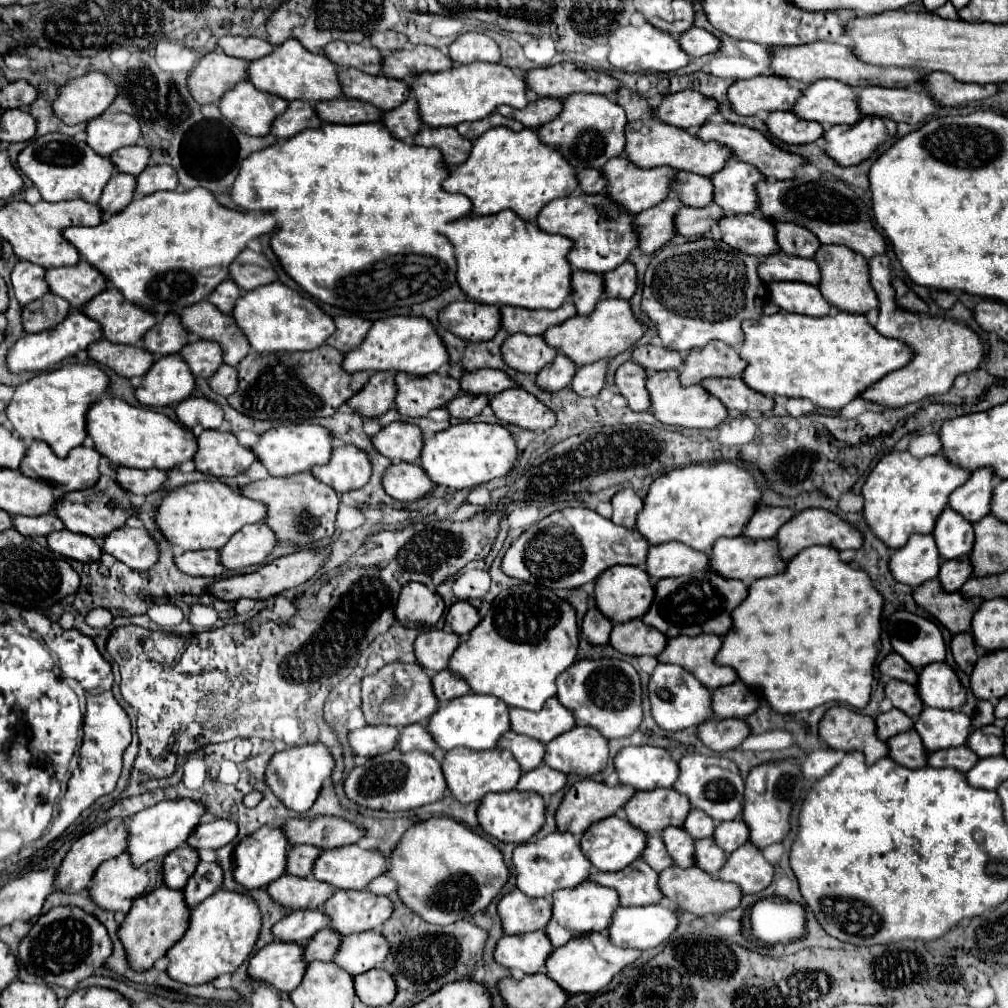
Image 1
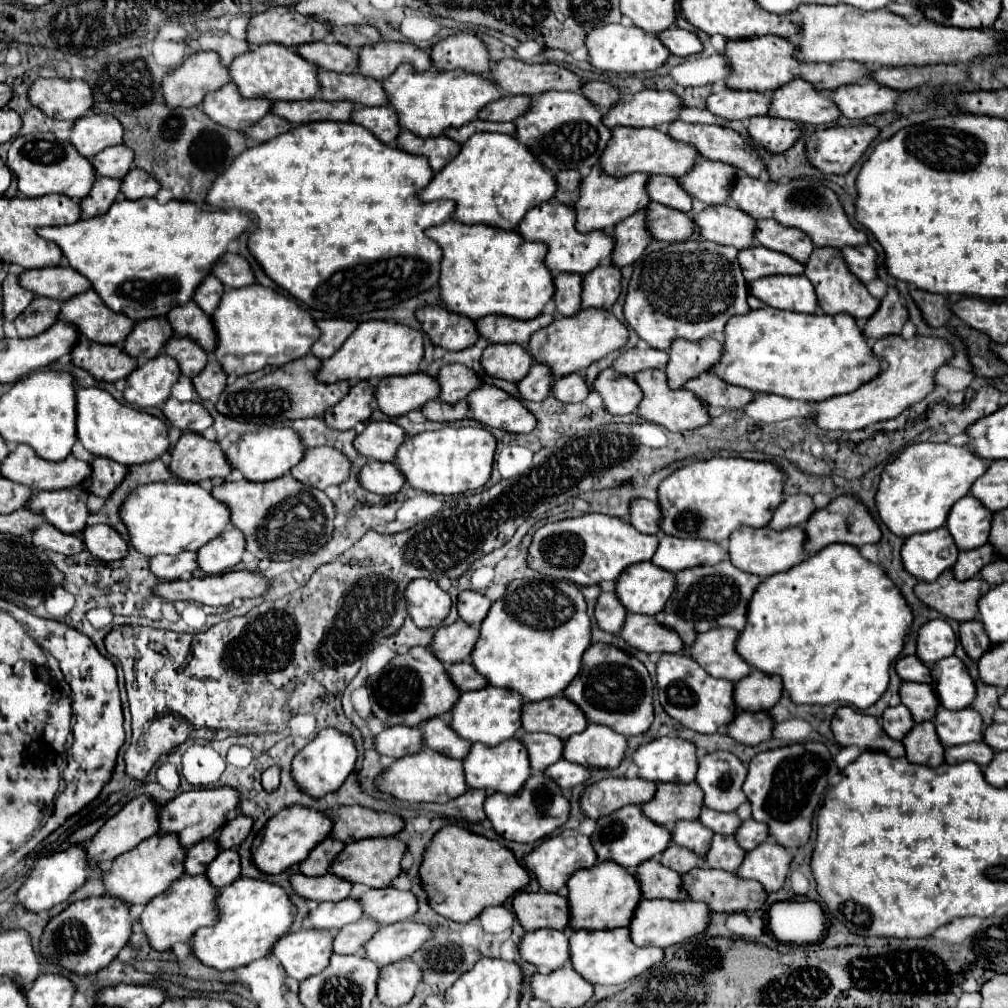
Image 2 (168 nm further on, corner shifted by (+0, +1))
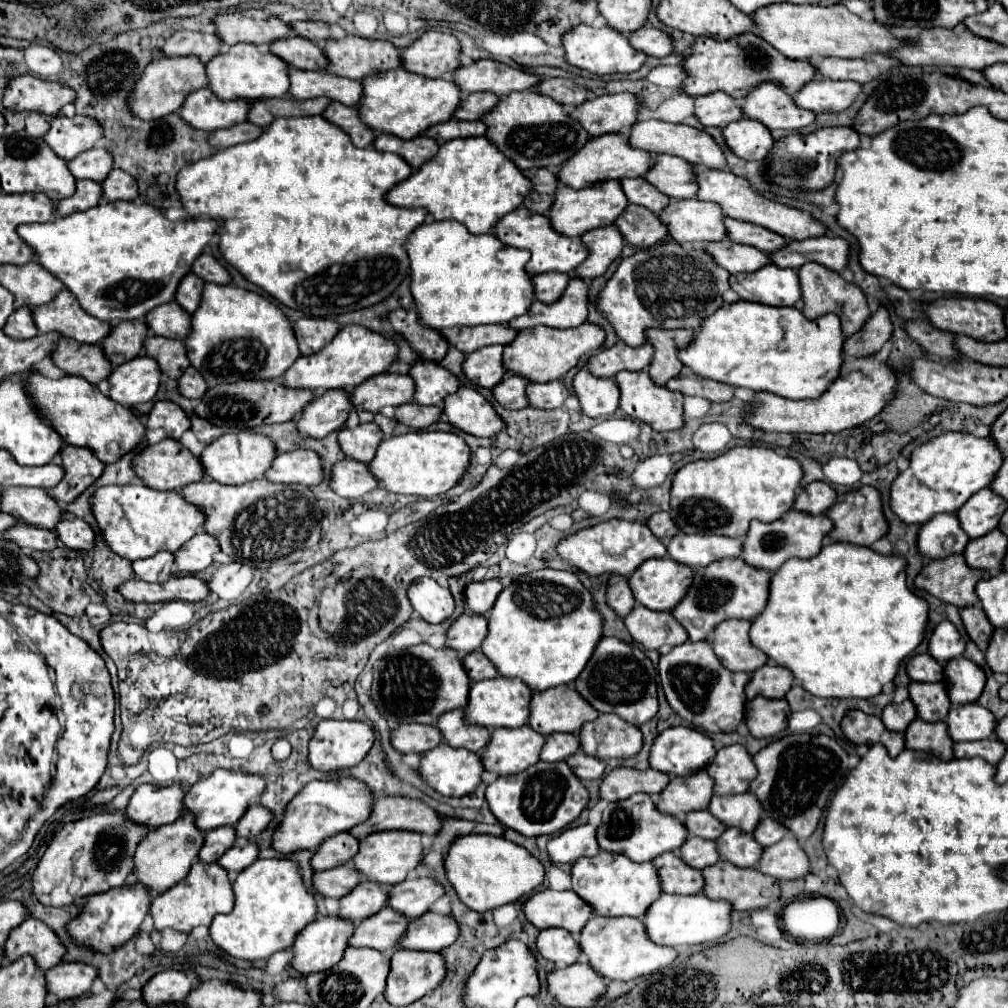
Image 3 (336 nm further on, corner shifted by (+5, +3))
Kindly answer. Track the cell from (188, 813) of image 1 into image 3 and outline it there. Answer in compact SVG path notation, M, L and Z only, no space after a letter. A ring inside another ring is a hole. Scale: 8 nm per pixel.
M216 769L208 779L194 783L186 793L186 811L196 815L196 827L206 833L220 825L234 825L246 813L246 807L252 799L258 799L266 789L266 779L262 775L250 775L240 771Z

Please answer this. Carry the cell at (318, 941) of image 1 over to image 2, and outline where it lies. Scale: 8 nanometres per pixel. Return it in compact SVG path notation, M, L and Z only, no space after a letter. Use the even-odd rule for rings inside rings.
M361 917L361 921L355 921L351 925L345 925L337 931L333 941L333 953L339 955L353 955L363 949L363 943L371 939L371 935L377 931L377 923L373 923L367 917Z

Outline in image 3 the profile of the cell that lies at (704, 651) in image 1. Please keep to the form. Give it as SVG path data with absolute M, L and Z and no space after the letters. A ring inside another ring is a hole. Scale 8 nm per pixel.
M728 619L722 621L710 635L710 643L714 647L716 657L730 671L752 673L768 663L768 657L750 643L750 625L752 621L746 619Z

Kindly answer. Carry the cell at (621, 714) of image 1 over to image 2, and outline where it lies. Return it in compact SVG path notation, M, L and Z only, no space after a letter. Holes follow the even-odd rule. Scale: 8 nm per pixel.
M591 645L583 655L579 675L565 687L563 695L583 709L589 723L607 725L625 737L645 733L653 721L653 683L645 665L613 645Z

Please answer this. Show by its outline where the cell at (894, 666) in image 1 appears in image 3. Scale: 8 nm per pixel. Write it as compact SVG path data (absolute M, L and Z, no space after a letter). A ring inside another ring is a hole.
M916 655L908 663L912 681L944 681L944 667L932 655Z

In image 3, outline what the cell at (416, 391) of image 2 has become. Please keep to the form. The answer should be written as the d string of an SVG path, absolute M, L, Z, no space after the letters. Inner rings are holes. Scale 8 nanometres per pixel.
M382 373L374 379L366 379L350 393L350 401L356 409L366 409L378 413L382 407L398 407L412 401L414 381L400 373Z

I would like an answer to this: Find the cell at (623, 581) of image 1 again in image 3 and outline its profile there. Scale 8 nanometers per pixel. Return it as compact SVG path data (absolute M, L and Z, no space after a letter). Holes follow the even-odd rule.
M670 557L644 561L630 577L636 601L654 611L672 611L684 599L696 571Z

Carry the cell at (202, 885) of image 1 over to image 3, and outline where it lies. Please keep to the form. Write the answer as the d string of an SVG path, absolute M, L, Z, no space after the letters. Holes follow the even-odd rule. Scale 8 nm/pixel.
M248 839L248 841L244 841L244 843L236 843L234 847L230 847L230 849L218 859L218 863L220 863L228 873L236 875L236 873L244 871L250 863L254 863L254 861L258 859L258 853L260 853L258 843L252 841L252 839Z

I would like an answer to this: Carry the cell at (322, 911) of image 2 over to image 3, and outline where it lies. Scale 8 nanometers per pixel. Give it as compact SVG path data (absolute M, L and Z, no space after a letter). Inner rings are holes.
M362 881L352 893L340 901L340 917L360 923L362 919L378 913L386 907L386 887L380 883Z

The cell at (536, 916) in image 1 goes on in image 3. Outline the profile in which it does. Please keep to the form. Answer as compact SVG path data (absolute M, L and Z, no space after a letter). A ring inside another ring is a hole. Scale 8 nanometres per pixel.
M554 889L534 893L522 909L538 929L562 927L574 937L578 937L578 931L582 931L586 921L594 915L594 909L584 899L578 899L574 891Z

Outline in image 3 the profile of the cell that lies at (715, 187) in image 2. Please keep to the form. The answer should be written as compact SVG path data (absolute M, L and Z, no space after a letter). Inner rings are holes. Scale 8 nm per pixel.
M654 155L652 167L642 179L672 199L688 199L698 191L692 165L674 155Z

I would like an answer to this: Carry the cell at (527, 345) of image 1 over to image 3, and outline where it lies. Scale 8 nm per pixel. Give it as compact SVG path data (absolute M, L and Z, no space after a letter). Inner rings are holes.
M490 345L464 357L462 371L472 385L490 389L504 377L506 371L502 369L502 349L502 345Z

